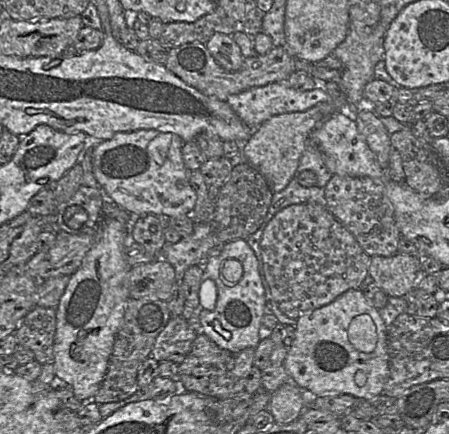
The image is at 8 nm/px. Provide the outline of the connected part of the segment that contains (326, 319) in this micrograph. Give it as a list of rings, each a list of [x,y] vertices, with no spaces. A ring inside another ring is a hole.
[[[347,290],[329,304],[297,318],[295,337],[285,358],[289,379],[315,396],[335,391],[369,400],[382,394],[389,377],[387,329],[378,309],[368,303],[361,290]],[[358,371],[366,375],[362,386],[355,383]]]

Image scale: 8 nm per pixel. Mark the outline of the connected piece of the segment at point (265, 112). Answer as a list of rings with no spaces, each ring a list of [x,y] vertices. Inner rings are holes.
[[[287,82],[269,83],[265,86],[253,87],[241,93],[228,97],[227,103],[241,119],[241,121],[251,130],[254,130],[266,120],[273,116],[292,113],[304,112],[318,103],[330,101],[330,95],[324,88],[317,87],[309,91],[300,91],[292,88]]]

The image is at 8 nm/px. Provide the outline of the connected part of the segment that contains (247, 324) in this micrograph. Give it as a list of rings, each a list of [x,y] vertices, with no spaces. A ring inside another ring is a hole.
[[[237,239],[225,243],[217,249],[203,264],[204,279],[211,279],[215,282],[217,288],[217,299],[213,310],[206,310],[203,308],[198,316],[201,322],[202,333],[212,340],[217,346],[222,349],[239,352],[245,348],[256,348],[264,336],[270,336],[270,329],[263,326],[262,318],[266,312],[265,290],[261,282],[258,271],[257,257],[249,246],[246,240]],[[226,259],[239,260],[243,265],[243,275],[240,281],[232,287],[226,286],[220,278],[220,267]]]

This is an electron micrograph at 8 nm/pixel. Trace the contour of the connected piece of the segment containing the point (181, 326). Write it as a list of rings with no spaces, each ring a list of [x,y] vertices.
[[[171,317],[156,337],[150,357],[159,363],[173,361],[180,364],[191,351],[196,336],[197,333],[190,328],[185,318]]]

